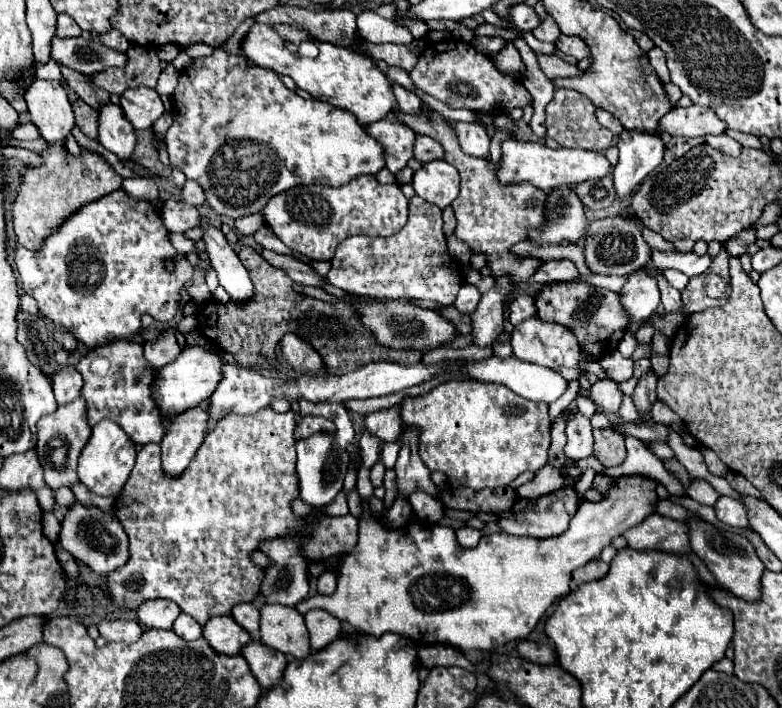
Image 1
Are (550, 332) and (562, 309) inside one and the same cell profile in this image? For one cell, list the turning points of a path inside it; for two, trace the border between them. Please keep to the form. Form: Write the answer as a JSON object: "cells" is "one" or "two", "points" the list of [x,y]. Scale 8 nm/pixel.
{"cells":"two","points":[[537,316],[543,321],[560,323],[562,326],[568,327],[568,330],[573,331],[577,336],[582,352]]}

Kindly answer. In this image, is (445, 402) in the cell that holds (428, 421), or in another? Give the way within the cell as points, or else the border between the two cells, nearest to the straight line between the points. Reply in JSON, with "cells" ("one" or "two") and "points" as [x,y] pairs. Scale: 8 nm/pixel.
{"cells":"one","points":[[433,414]]}

